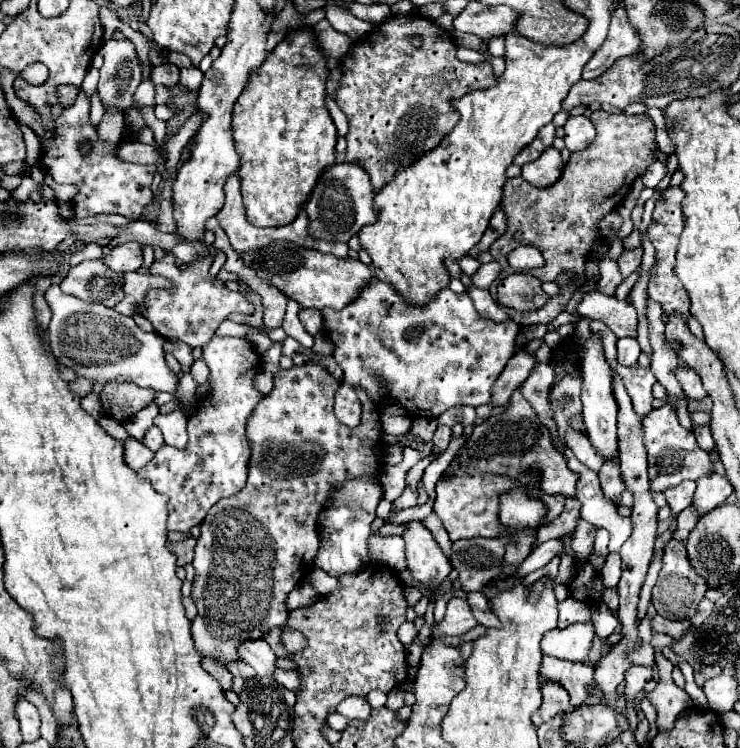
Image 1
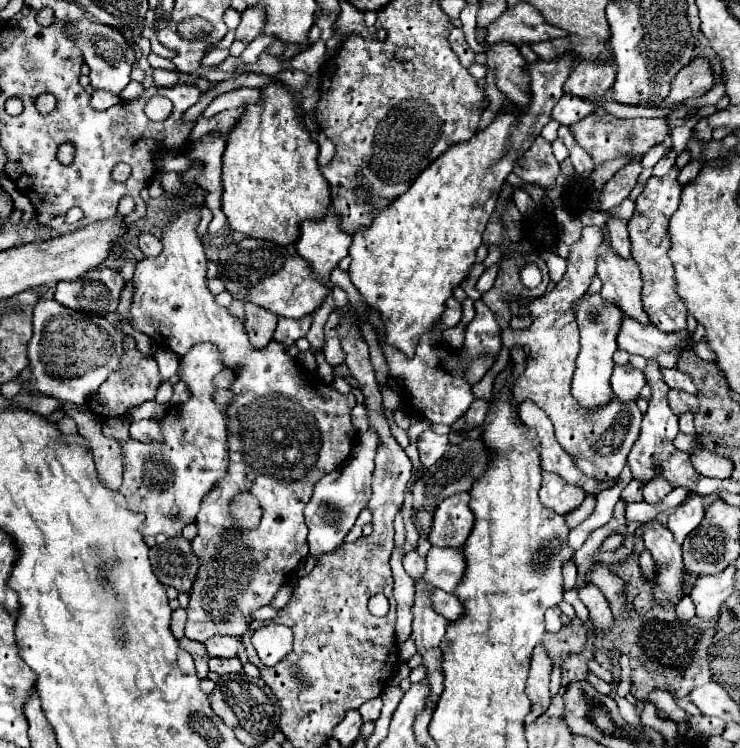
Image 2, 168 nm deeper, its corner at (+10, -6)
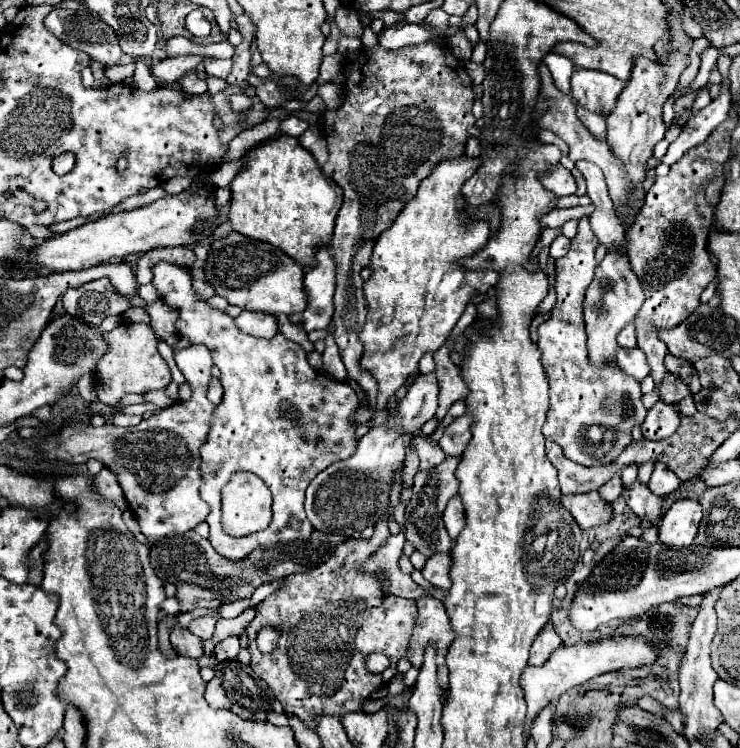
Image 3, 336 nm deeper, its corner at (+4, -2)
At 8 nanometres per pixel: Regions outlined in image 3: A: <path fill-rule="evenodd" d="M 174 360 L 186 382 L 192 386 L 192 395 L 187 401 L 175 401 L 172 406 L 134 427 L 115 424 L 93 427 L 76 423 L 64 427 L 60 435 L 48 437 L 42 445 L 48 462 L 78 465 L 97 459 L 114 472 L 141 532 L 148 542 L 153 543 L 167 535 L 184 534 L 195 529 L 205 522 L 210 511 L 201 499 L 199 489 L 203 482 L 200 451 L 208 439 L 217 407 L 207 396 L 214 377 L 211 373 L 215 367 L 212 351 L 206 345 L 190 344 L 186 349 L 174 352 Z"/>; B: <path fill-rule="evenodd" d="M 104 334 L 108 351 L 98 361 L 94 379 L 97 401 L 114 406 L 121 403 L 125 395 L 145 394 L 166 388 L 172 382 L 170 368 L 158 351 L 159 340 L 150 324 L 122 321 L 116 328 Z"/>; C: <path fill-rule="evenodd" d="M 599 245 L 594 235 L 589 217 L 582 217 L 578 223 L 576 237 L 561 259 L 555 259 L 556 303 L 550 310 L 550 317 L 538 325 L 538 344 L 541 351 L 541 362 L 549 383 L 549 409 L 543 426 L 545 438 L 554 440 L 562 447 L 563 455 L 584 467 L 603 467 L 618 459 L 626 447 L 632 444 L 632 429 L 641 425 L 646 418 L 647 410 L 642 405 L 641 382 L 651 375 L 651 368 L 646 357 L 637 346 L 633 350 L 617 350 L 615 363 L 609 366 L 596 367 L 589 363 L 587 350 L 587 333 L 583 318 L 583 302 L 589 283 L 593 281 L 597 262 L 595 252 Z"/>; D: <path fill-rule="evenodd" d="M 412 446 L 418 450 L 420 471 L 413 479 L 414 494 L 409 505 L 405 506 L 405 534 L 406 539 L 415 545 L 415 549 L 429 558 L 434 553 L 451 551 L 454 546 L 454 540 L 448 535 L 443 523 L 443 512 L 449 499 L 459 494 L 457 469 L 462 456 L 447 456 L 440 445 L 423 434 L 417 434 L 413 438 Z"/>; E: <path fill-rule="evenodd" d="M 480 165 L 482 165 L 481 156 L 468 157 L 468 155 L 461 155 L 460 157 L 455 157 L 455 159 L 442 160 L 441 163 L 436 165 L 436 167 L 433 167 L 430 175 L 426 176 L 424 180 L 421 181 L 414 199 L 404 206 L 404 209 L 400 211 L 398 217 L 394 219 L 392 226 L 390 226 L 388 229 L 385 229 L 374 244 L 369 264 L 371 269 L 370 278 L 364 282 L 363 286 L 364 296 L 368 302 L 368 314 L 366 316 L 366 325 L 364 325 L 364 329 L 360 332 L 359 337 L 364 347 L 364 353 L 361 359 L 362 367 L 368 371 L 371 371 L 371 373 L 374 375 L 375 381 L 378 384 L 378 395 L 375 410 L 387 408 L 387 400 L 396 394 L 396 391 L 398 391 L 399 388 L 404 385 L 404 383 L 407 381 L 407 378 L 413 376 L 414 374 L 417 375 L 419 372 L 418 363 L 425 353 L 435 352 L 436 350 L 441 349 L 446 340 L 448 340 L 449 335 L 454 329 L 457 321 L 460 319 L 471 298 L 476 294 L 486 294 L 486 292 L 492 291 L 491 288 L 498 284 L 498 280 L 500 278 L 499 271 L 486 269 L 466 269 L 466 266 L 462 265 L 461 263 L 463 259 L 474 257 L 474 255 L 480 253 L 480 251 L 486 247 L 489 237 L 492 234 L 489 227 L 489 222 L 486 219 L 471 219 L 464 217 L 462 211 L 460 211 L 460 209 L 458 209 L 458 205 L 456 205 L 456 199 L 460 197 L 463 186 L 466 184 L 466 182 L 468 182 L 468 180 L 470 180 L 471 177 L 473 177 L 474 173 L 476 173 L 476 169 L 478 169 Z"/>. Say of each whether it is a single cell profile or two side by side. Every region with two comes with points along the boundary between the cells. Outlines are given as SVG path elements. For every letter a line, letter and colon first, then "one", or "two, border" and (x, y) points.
A: one
B: one
C: two, border (616, 363), (628, 377), (640, 382)
D: two, border (446, 455), (435, 466), (420, 469)
E: one

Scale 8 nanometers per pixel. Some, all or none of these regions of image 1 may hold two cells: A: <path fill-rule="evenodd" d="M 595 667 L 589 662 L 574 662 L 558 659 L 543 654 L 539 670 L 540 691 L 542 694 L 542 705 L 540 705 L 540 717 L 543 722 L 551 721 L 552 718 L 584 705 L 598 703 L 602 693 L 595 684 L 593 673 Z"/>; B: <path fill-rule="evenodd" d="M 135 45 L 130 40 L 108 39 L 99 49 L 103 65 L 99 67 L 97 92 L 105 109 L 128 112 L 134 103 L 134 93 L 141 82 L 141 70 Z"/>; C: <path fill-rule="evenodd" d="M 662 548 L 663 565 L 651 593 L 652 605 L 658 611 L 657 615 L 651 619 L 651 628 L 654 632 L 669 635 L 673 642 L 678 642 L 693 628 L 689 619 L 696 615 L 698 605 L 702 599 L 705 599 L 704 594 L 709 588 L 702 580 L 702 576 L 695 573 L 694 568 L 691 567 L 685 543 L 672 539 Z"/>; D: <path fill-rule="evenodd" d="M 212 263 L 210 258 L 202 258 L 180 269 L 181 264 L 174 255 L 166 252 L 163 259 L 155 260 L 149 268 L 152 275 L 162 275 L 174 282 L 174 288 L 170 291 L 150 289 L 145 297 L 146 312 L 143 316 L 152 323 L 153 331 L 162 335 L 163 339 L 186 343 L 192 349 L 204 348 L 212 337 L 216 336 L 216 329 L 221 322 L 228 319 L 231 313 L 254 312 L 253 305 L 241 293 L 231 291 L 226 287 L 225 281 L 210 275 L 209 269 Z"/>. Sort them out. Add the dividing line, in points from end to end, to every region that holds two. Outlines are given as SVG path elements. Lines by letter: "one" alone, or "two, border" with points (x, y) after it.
A: two, border (541, 681), (556, 681), (568, 693), (571, 709)
B: one
C: two, border (657, 614), (671, 620), (688, 620)
D: one

